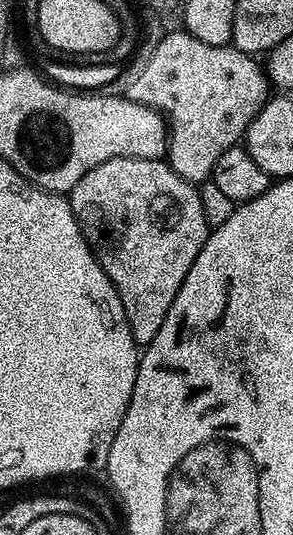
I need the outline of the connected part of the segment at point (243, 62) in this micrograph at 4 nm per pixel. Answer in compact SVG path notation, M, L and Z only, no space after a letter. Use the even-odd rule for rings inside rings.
M185 31L178 32L164 32L161 43L157 43L157 51L151 53L141 75L129 83L125 96L163 114L169 130L165 154L167 164L174 173L181 175L181 179L202 183L214 174L217 159L246 138L249 123L253 123L257 111L261 111L269 99L269 82L264 66L254 56L242 53L234 45L201 43L201 39L193 39L193 35Z

